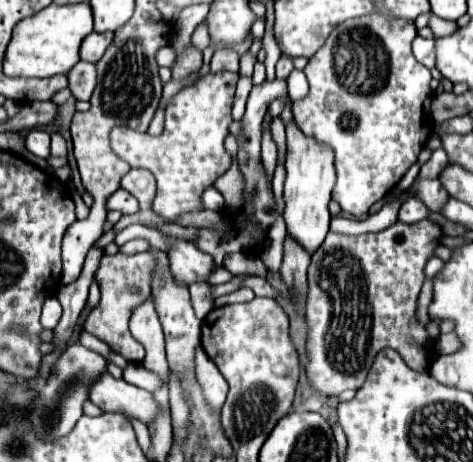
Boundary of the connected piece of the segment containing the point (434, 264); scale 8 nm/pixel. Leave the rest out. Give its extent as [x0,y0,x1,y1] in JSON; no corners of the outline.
[425,256,445,278]

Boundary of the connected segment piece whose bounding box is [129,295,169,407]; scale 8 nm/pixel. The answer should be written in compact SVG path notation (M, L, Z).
M153 295L139 303L133 309L131 315L131 335L145 347L147 355L143 359L143 367L149 371L157 371L165 379L165 387L159 393L153 393L153 397L159 403L165 403L169 407L169 395L167 395L167 359L165 359L165 339L163 339L163 329L159 323L159 315L155 311Z

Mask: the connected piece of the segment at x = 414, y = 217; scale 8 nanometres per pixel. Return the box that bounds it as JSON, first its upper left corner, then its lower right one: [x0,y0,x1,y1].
[399,191,429,223]

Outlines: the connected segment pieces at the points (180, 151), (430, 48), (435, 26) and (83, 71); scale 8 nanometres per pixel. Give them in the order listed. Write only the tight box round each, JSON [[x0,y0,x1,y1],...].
[[109,71,237,221],[413,37,437,69],[429,15,457,37],[67,61,95,101]]

